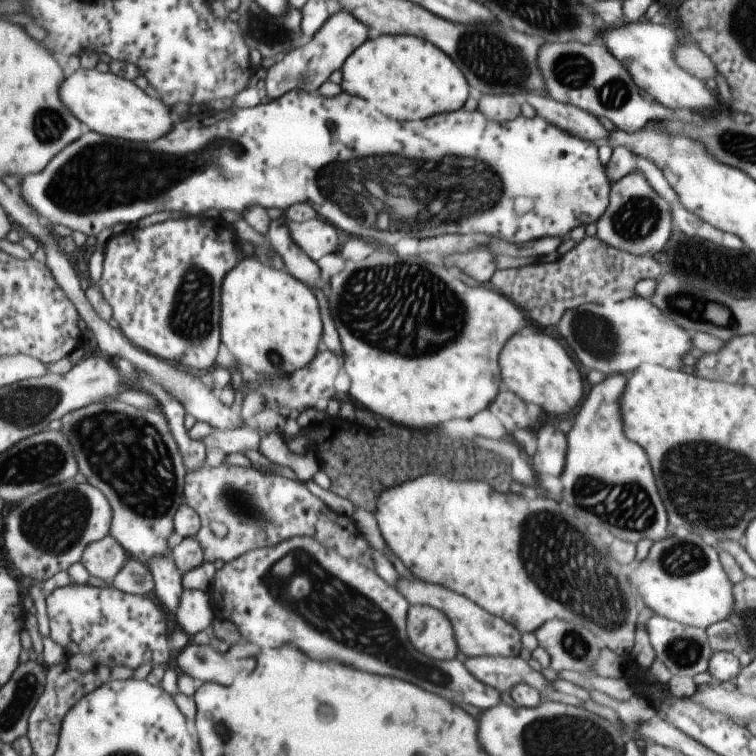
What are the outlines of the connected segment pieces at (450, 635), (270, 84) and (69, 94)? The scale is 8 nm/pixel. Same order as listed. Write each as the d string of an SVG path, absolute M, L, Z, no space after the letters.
M408 605L407 637L417 652L438 661L455 659L459 649L451 620L432 606Z
M337 10L313 36L300 47L286 52L283 58L267 69L263 79L266 100L276 99L291 90L317 93L317 88L327 80L327 76L343 65L349 56L370 37L370 31L360 19L349 14L349 10Z
M96 68L88 70L77 69L61 84L61 98L65 106L72 111L91 131L99 134L128 141L155 142L173 130L169 110L155 100L143 94L121 75L100 72Z

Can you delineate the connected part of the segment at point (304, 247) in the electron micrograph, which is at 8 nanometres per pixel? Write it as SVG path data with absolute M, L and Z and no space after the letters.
M319 216L301 224L291 222L289 232L295 246L313 262L319 261L323 254L335 252L337 248L337 230Z

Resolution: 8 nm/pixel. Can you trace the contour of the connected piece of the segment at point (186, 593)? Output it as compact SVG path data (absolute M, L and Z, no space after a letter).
M182 588L177 610L172 615L175 625L189 638L200 630L208 631L212 619L216 618L212 606L207 592Z

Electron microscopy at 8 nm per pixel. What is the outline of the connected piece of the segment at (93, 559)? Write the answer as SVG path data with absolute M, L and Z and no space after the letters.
M113 535L92 542L86 549L82 564L94 582L107 584L118 580L120 570L125 565L125 550Z

